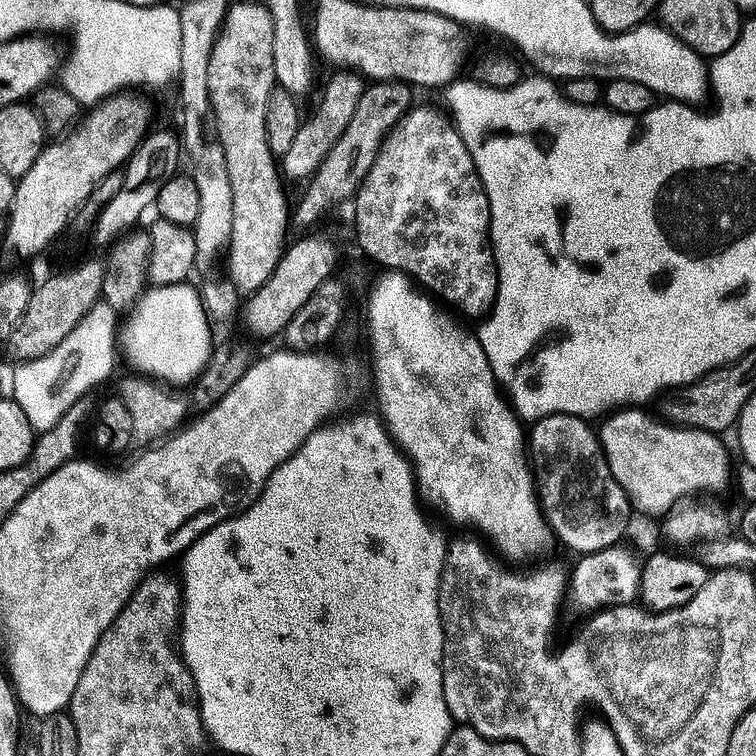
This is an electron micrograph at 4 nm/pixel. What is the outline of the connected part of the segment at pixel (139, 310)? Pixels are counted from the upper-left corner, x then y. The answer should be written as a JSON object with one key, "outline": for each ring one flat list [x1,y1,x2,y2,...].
{"outline":[[185,282,164,287,149,287,135,308,127,313,125,320,128,321,125,324,123,321,118,332,118,348,123,359,125,356,129,366,136,371,133,373,169,386,192,386,206,370,214,351,214,333,201,289,191,288,190,285,191,283]]}

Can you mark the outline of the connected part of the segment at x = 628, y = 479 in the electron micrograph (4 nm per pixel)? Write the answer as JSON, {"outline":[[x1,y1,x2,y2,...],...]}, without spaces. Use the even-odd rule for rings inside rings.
{"outline":[[632,406,627,410,616,410,611,413,603,421,604,425,599,425,598,435,600,437,600,444,604,447,606,458,610,462,610,470,614,474,614,478,618,478,618,486,622,486,622,490,626,490,626,494,632,500,632,507,637,513,643,513,645,516,653,518,664,518,669,515,672,509,684,501,689,499,691,492,724,492,733,483,734,480,734,463,728,457,728,448,723,444,721,437,714,432,703,432,702,430,694,430,693,428,681,428,673,426,667,422,661,422,659,419,655,420,652,416,647,416,644,410,639,407]]}

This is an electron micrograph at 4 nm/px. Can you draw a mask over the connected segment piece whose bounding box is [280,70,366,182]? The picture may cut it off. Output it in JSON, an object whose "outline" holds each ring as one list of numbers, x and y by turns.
{"outline":[[350,70,337,71,328,84,316,114,301,125,299,131,291,137,290,150,281,159,280,166,283,177,287,180,309,181,315,176,322,162,329,156,330,150,337,144,338,138,342,138,351,119,354,118,362,94,366,87,365,79,359,73]]}

